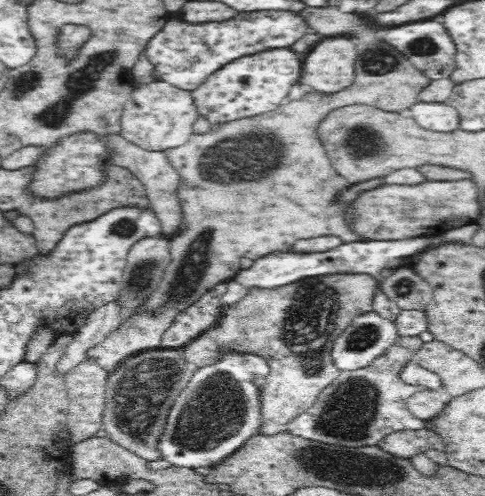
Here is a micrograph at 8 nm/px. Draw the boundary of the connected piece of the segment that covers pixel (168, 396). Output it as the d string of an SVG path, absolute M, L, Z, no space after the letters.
M182 348L154 349L124 359L107 378L102 435L147 461L160 460L157 440L167 412L196 371L197 366L184 360Z

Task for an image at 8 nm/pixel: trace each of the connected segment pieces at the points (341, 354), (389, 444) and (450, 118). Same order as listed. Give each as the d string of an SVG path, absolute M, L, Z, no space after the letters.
M370 311L358 315L332 343L330 358L332 364L340 371L355 371L370 364L388 347L399 340L395 323L382 318L377 312Z
M428 428L420 430L404 430L390 433L381 438L378 442L378 448L382 452L387 452L396 458L410 458L418 453L425 453L428 447Z
M418 102L408 108L412 118L418 126L436 130L436 132L454 132L459 129L459 114L452 106L446 103L436 104L430 102Z

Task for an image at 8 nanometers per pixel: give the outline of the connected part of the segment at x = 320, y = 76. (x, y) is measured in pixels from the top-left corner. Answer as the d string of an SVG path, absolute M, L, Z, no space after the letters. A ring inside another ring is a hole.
M326 38L304 58L300 84L324 94L338 92L352 84L355 62L356 46L350 38Z

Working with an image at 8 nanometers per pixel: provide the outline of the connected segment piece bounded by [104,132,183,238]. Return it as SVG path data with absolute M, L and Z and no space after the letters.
M119 132L116 134L107 134L104 139L108 142L110 150L116 154L110 160L112 164L128 170L145 188L148 198L148 208L158 217L158 221L162 226L162 234L169 238L176 236L180 232L180 226L183 224L182 208L177 196L180 178L179 173L174 168L174 165L170 163L170 159L168 159L166 153L164 151L147 151L136 146L136 144L130 144L120 136Z

